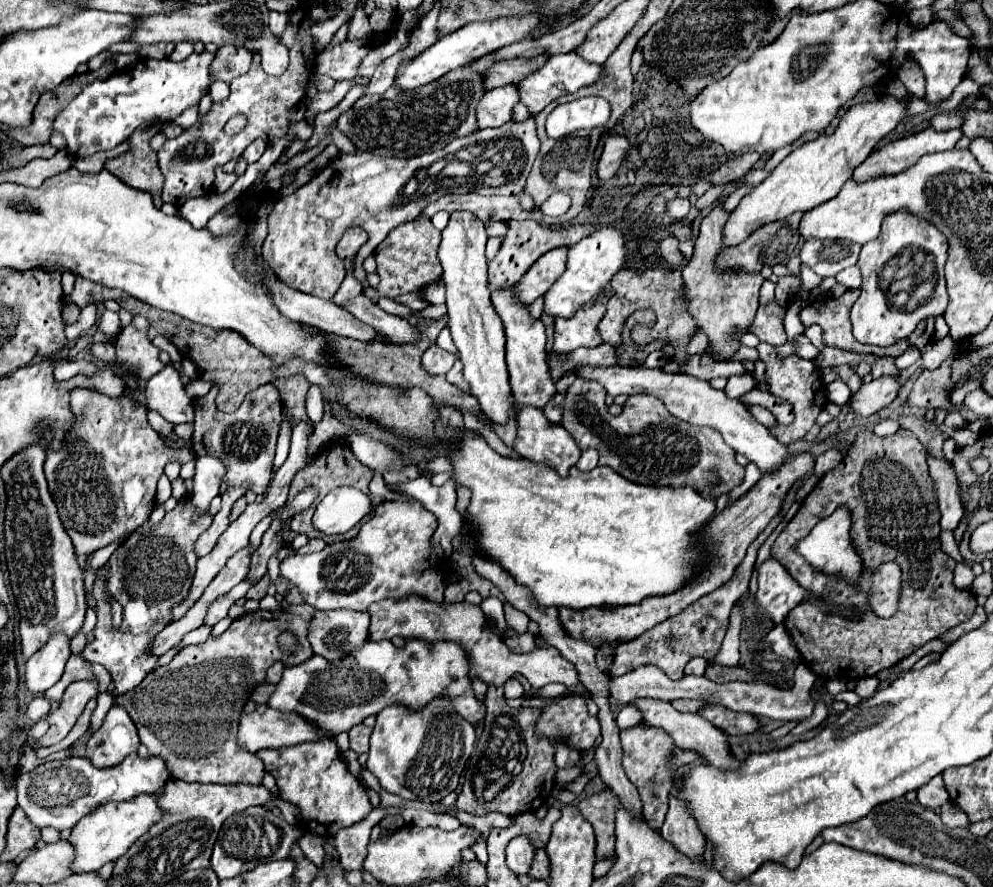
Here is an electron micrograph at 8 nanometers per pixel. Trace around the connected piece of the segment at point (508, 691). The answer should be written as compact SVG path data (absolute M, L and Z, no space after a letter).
M517 679L505 681L503 689L505 689L505 697L507 697L507 699L515 699L515 697L521 697L521 695L523 695L523 687L521 687L521 683L519 683Z

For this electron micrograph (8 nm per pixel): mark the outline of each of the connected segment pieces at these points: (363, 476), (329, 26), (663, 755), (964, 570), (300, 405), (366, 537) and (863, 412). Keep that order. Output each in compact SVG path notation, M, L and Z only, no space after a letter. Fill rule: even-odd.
M337 439L337 441L331 443L329 451L325 449L323 453L317 455L317 459L315 459L313 465L309 465L307 469L301 469L301 471L293 477L291 489L289 489L289 499L293 499L293 497L295 497L301 489L305 489L305 487L317 487L317 489L319 489L319 497L325 497L325 495L327 495L331 489L335 489L335 487L351 485L351 487L359 488L361 492L370 498L372 505L376 505L380 498L373 496L368 489L372 477L373 474L370 469L361 465L361 463L355 459L355 455L351 453L349 445L347 445L347 441Z
M341 10L339 14L333 18L312 24L310 31L315 40L316 49L320 52L332 40L335 33L349 19L349 14Z
M631 727L620 731L620 742L623 747L623 769L629 777L629 781L637 787L641 801L643 801L643 817L649 827L655 831L661 829L665 813L667 813L667 795L673 785L671 777L671 765L669 757L675 757L673 763L693 763L697 759L697 753L679 749L673 739L661 729L661 727ZM661 775L661 777L659 777Z
M957 563L955 567L955 577L953 577L953 585L961 591L971 591L971 583L973 583L975 575L971 571L971 567L965 567L961 563Z
M295 375L295 379L275 379L273 385L281 393L281 401L291 427L295 427L301 421L311 423L305 413L305 395L309 391L307 379L303 379L303 375Z
M397 497L391 501L383 501L377 505L377 513L361 525L355 539L337 541L327 545L323 551L309 555L293 555L281 561L281 577L289 579L297 585L305 603L319 611L329 609L353 609L367 611L371 603L379 599L405 599L409 595L419 595L427 601L441 603L445 587L455 579L451 573L449 559L443 561L439 555L431 551L431 537L437 529L437 517L427 511L415 497Z
M873 379L869 385L861 385L857 393L851 395L849 407L859 417L869 417L883 407L887 407L899 391L899 379Z

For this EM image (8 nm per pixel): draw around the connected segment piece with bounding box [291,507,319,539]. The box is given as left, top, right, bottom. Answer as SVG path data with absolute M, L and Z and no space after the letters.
M309 507L307 511L297 513L297 515L291 519L291 529L297 531L297 533L305 533L309 539L319 537L319 531L315 531L315 527L311 527L311 515L313 515L313 507Z

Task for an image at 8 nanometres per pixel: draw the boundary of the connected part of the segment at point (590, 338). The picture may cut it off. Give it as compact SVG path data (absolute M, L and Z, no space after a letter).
M595 303L581 309L571 319L555 319L555 351L571 353L577 347L597 347L603 343L597 325L605 315L605 305Z

